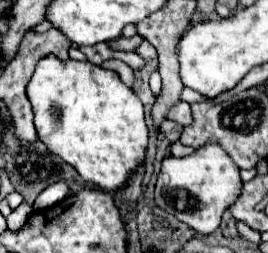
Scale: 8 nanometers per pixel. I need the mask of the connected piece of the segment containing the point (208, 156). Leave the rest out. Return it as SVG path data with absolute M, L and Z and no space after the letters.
M205 143L187 157L163 161L163 169L155 185L155 201L161 209L169 211L197 233L209 235L219 227L225 209L235 203L235 199L241 195L241 189L243 181L233 159L221 149L221 145Z

